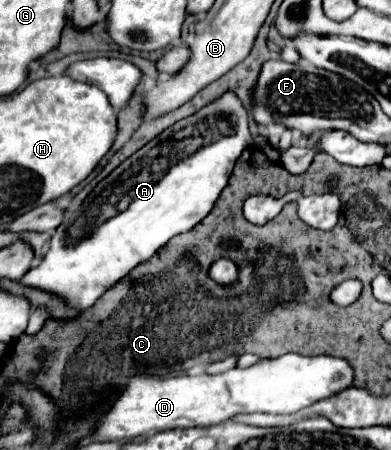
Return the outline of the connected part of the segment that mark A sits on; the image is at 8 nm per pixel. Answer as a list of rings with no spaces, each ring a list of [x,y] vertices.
[[[232,92],[216,100],[216,104],[208,104],[208,108],[202,108],[200,112],[176,122],[146,146],[142,146],[132,158],[126,158],[102,182],[98,182],[98,186],[88,194],[82,206],[76,212],[68,214],[66,220],[56,228],[48,254],[36,268],[30,268],[24,274],[22,284],[64,296],[66,300],[70,300],[76,312],[90,308],[116,280],[126,276],[138,262],[148,260],[172,236],[192,230],[204,216],[208,216],[220,192],[228,184],[236,158],[250,144],[252,134],[248,130],[248,114],[244,112],[236,96],[232,96]]]

